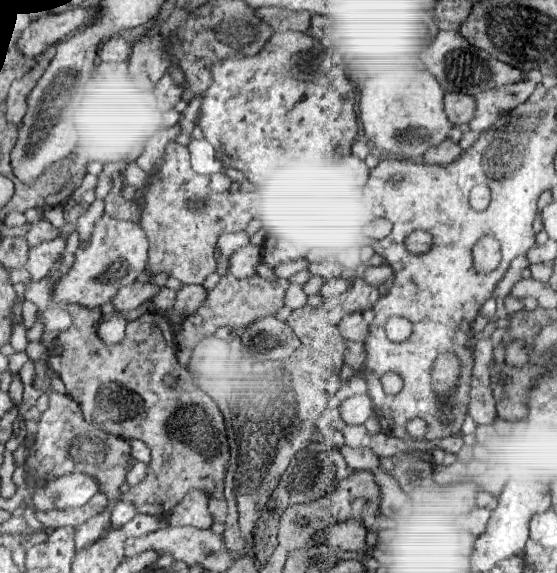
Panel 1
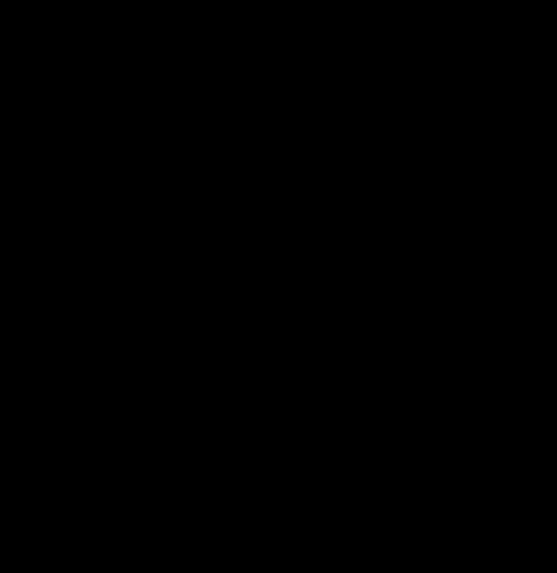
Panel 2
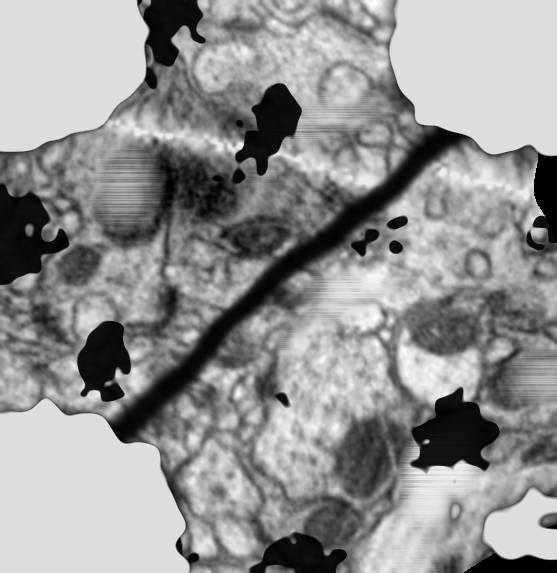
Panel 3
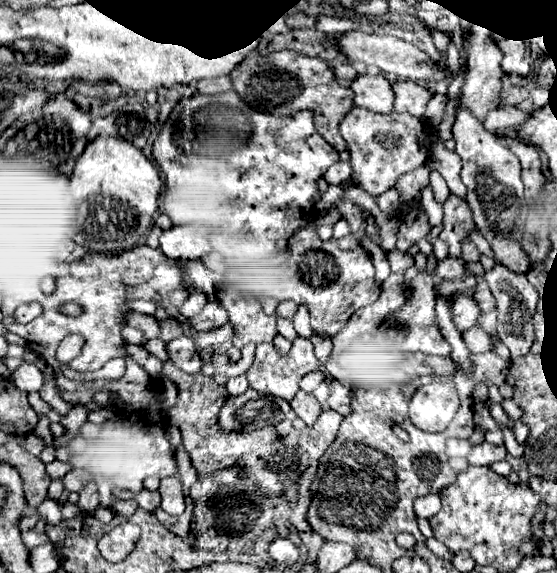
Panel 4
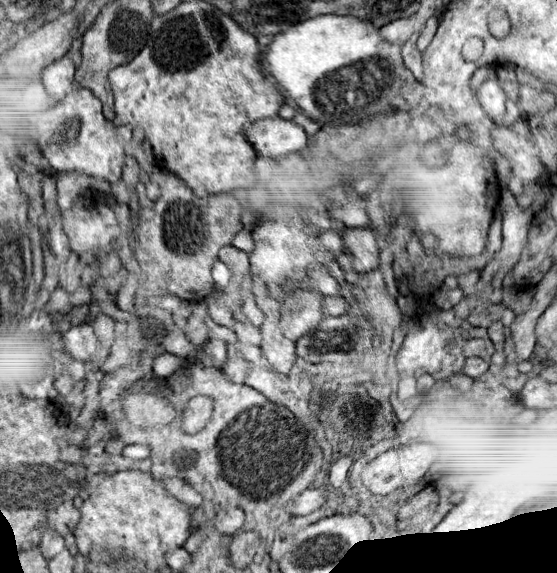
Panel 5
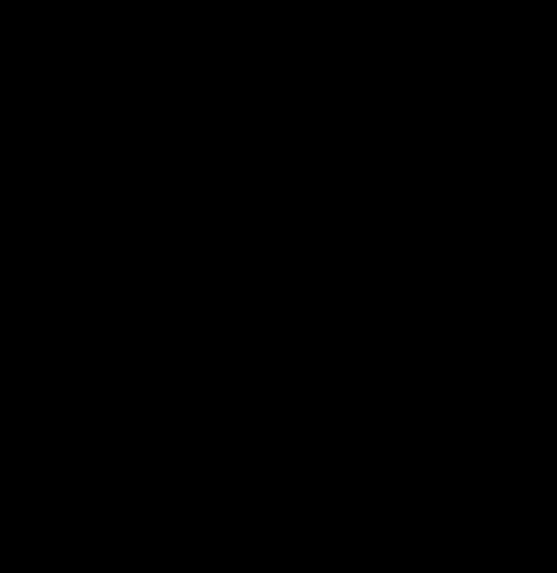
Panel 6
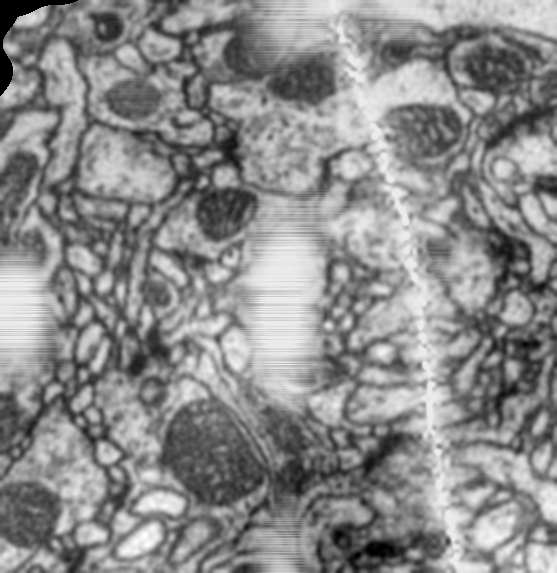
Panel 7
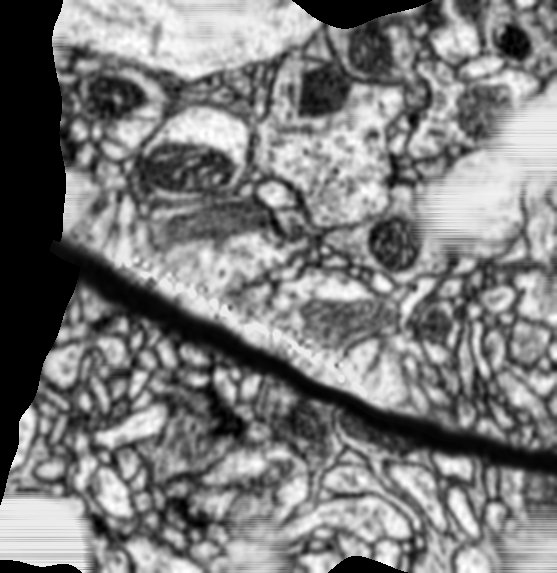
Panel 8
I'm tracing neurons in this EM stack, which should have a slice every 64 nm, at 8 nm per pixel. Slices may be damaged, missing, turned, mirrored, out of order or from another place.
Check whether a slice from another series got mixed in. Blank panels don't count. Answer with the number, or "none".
none

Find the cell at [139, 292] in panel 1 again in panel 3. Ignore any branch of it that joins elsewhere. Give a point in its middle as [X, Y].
[141, 345]

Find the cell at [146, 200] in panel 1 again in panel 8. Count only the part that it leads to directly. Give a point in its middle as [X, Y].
[395, 242]

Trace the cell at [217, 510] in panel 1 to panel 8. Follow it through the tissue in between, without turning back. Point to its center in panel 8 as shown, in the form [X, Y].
[349, 456]

